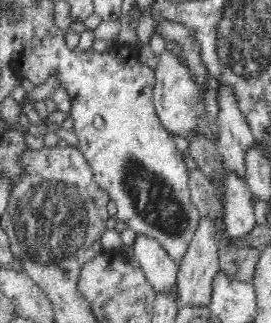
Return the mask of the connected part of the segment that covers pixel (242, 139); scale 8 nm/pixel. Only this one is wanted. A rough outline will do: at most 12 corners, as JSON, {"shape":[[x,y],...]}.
{"shape":[[221,84],[219,152],[226,171],[245,180],[245,155],[255,146],[233,89]]}

